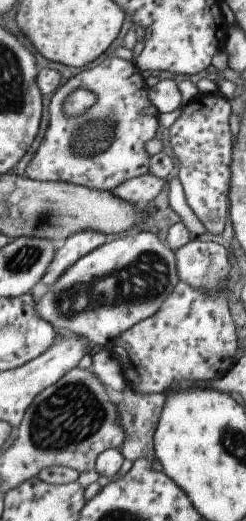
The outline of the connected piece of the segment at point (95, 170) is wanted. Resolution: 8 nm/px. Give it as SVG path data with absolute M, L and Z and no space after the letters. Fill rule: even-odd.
M117 57L104 58L100 64L71 76L51 94L48 102L48 125L34 155L24 168L26 176L35 181L58 181L71 185L85 186L89 189L109 191L123 180L143 175L147 172L150 156L144 152L144 143L153 138L158 128L159 113L148 100L147 87L134 64ZM75 88L89 90L97 96L97 102L78 117L66 118L61 111L61 104Z

